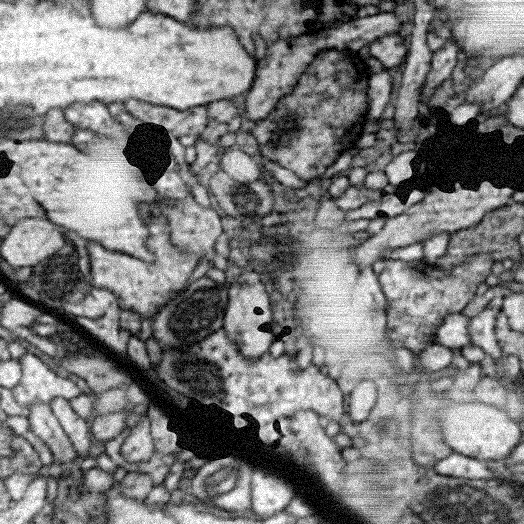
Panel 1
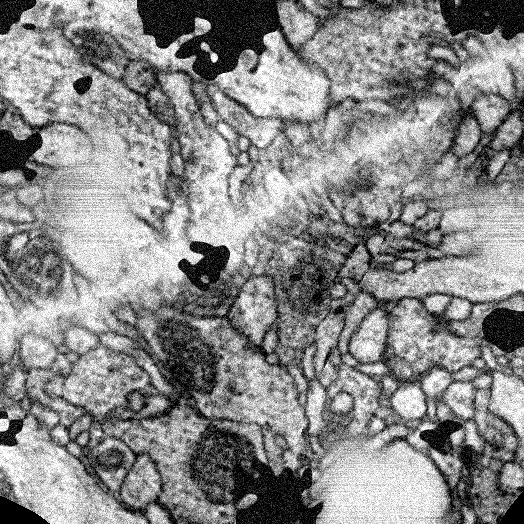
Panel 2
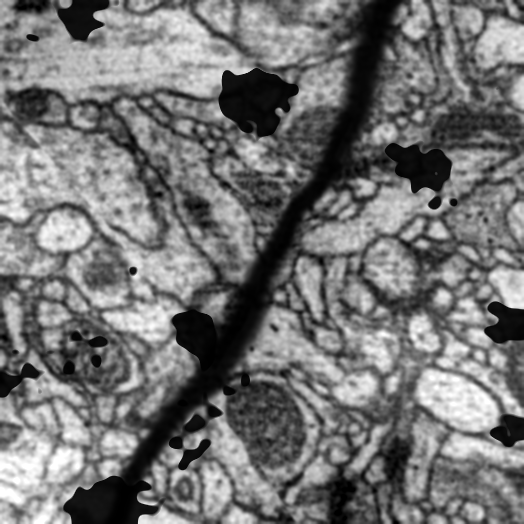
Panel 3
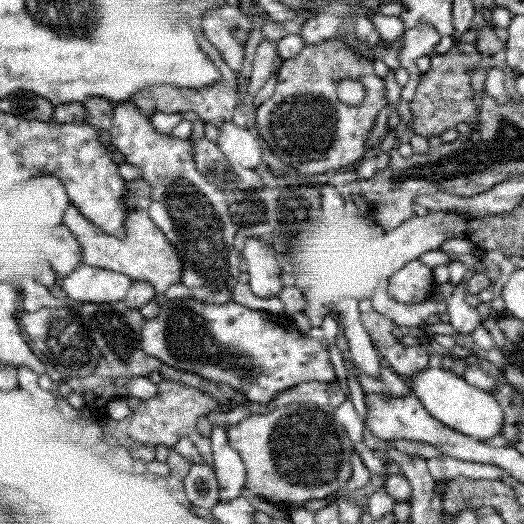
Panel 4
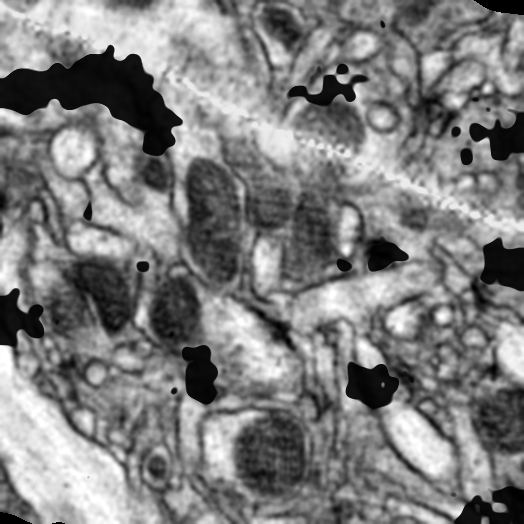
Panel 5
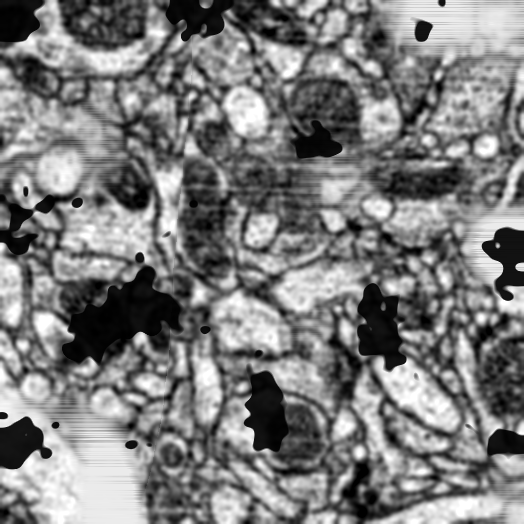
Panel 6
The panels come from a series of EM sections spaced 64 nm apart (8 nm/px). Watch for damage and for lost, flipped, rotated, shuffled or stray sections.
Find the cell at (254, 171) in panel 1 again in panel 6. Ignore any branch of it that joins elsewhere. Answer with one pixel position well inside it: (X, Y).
(247, 112)

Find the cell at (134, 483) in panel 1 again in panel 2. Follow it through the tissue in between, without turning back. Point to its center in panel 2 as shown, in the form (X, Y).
(44, 416)

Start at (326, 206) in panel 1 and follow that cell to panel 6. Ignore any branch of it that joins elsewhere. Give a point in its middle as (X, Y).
(334, 190)

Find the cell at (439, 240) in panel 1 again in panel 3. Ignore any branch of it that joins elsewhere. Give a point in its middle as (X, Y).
(438, 231)

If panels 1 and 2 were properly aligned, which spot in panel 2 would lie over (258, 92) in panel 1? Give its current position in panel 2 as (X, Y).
(328, 135)

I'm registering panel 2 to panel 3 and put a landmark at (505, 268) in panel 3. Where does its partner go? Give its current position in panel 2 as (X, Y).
(506, 369)

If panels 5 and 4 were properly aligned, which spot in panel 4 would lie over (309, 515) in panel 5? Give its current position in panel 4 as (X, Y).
(359, 496)

